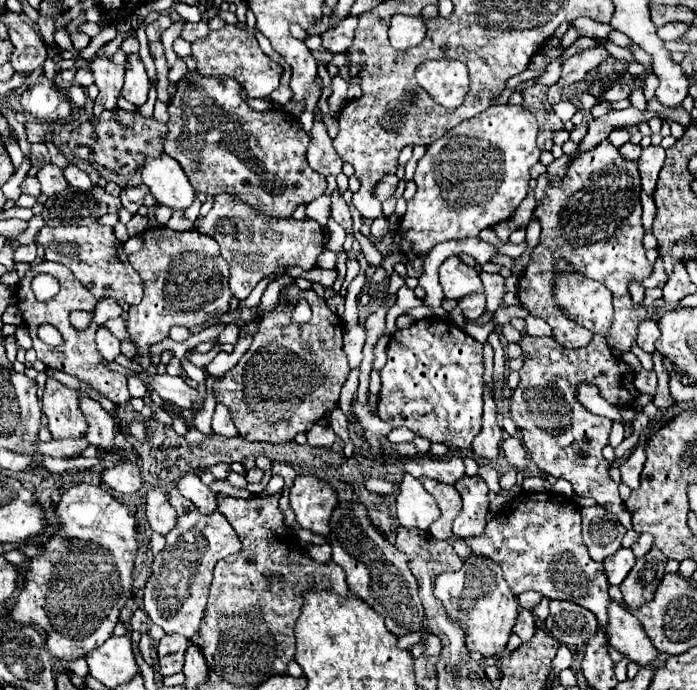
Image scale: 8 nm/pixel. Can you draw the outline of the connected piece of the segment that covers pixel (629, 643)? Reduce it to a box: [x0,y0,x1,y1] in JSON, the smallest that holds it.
[607,600,659,666]

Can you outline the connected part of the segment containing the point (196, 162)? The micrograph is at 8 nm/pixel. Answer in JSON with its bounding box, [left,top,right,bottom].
[163,56,327,218]

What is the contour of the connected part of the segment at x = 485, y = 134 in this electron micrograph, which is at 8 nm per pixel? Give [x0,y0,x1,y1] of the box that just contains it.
[397,106,541,254]

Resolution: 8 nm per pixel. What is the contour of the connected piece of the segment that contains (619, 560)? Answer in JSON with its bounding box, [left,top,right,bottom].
[603,548,635,586]

